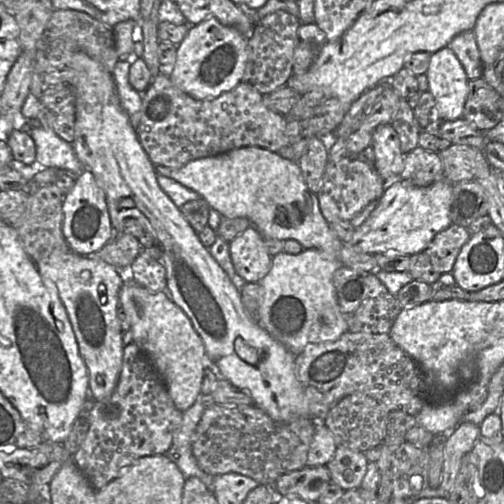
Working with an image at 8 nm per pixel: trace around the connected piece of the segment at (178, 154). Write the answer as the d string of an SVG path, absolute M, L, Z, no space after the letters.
M167 72L153 78L143 93L140 109L140 122L136 133L143 149L155 166L180 168L188 162L207 156L214 156L236 148L258 146L272 152L278 152L288 146L285 135L288 119L263 103L263 95L252 85L240 82L232 90L212 99L195 99L177 88Z

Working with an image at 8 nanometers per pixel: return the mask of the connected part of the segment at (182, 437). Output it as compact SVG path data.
M198 395L194 404L183 412L182 421L176 430L170 448L165 452L179 468L184 478L199 478L212 491L213 477L201 470L192 453L192 442L197 425L208 403L208 397Z

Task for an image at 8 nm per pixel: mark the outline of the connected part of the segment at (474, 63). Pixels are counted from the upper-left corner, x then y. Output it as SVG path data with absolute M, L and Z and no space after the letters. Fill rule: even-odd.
M466 30L457 34L448 44L461 62L468 80L482 76L482 62L477 46L474 30Z

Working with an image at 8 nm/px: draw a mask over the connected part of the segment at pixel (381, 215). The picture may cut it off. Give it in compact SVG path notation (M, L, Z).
M445 178L427 187L417 187L403 179L394 184L384 181L384 192L378 206L344 245L367 254L390 250L406 255L424 252L439 232L453 224L450 217L452 187L453 184Z

